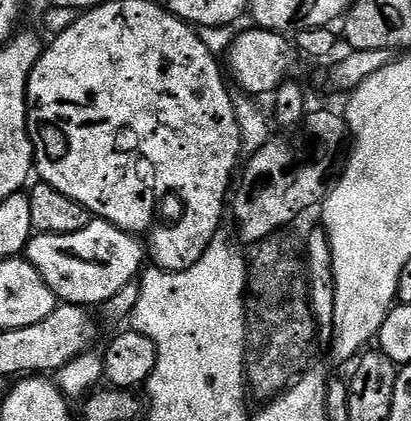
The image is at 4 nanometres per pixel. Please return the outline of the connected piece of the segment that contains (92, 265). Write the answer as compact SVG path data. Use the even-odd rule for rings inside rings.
M93 217L78 232L69 234L38 234L33 233L28 242L26 257L34 268L38 268L38 276L50 284L50 288L56 293L57 299L61 303L69 306L83 306L93 308L92 306L103 307L126 284L136 282L146 266L146 246L137 235L127 234L122 228L110 224L105 218Z

